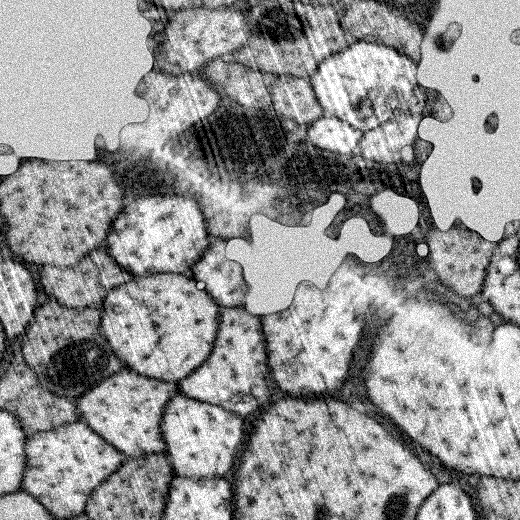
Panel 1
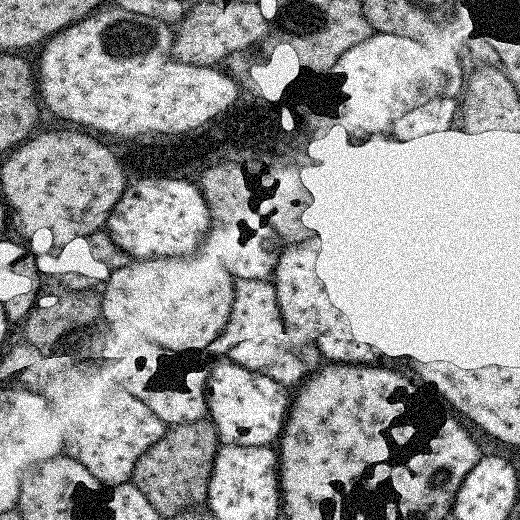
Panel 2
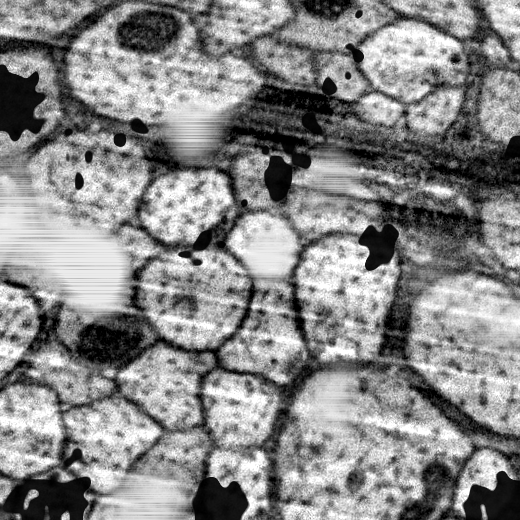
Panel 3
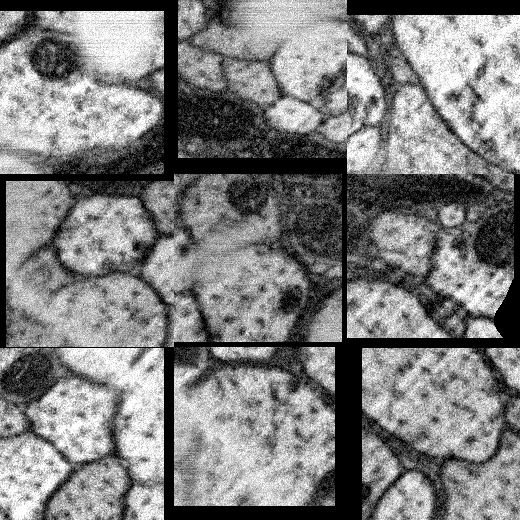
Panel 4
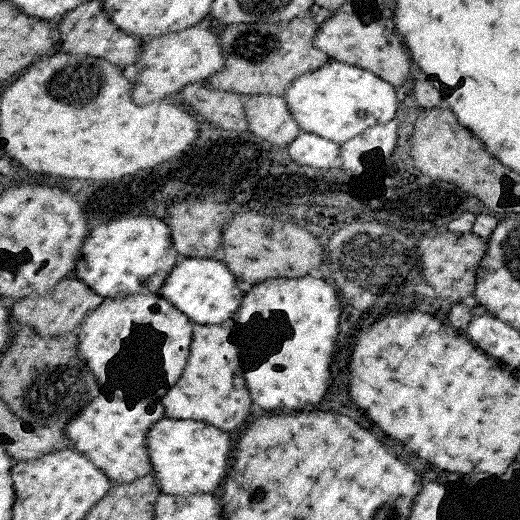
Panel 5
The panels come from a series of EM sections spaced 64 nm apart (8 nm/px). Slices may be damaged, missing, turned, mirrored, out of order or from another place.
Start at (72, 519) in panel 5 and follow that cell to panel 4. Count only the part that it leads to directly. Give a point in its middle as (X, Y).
(18, 474)

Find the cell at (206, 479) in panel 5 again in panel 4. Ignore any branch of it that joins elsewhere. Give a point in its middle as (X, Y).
(158, 445)

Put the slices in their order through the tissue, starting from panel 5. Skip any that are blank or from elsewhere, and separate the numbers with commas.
5, 3, 1, 2, 4

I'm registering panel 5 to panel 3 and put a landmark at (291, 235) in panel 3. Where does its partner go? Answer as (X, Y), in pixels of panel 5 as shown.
(224, 281)

